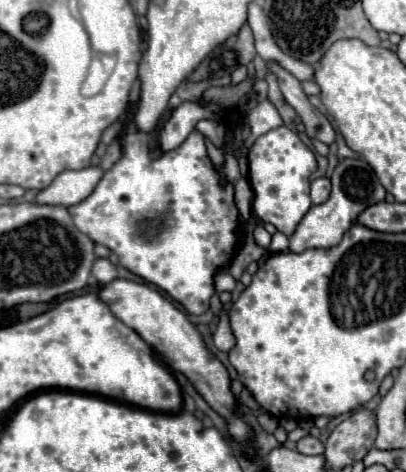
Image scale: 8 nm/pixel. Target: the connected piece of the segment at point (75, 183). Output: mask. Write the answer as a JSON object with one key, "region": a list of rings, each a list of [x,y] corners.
{"region":[[[100,166],[66,170],[58,174],[48,188],[36,194],[36,204],[56,204],[56,206],[70,208],[80,200],[86,200],[94,192],[102,174],[104,170]]]}

